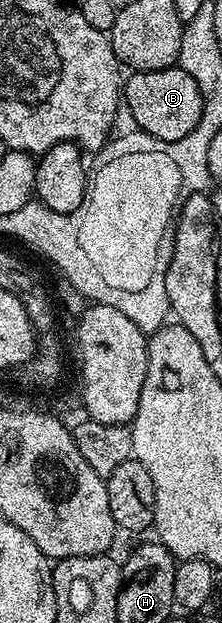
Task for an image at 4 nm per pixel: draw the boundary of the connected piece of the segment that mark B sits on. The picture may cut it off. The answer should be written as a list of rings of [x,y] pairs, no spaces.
[[[179,65],[165,70],[138,70],[127,75],[122,86],[122,102],[132,113],[143,133],[163,142],[182,140],[196,130],[198,120],[204,111],[204,94],[193,74],[187,74]]]

